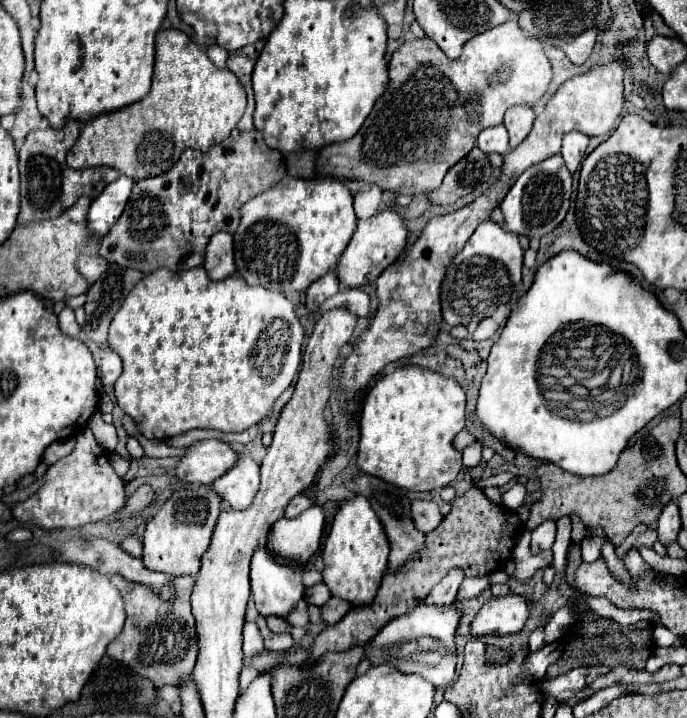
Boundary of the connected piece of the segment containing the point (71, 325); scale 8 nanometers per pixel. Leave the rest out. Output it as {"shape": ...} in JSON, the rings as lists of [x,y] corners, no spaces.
{"shape":[[[65,308],[61,314],[59,314],[59,326],[65,334],[69,336],[77,336],[77,322],[75,322],[75,314],[73,314],[73,308]]]}

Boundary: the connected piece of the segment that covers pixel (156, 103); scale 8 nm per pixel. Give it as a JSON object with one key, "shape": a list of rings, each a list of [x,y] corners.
{"shape":[[[159,30],[151,92],[131,106],[85,122],[67,164],[75,170],[109,166],[135,180],[159,176],[175,166],[185,148],[205,152],[223,142],[241,120],[245,102],[245,90],[231,70],[213,66],[205,50],[185,32]]]}

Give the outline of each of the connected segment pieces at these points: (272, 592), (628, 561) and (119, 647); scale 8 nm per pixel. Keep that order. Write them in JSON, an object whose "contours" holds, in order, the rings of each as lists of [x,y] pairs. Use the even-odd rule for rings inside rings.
{"contours":[[[[261,548],[253,554],[251,560],[251,594],[255,606],[261,616],[281,616],[285,618],[289,610],[303,598],[305,586],[301,582],[301,568],[299,566],[285,566],[277,564],[267,548]]],[[[637,548],[627,550],[627,552],[625,552],[625,556],[623,556],[621,560],[625,562],[625,566],[627,566],[627,570],[629,570],[629,574],[631,574],[631,576],[643,576],[643,574],[647,572],[645,562],[643,562],[641,554],[637,552]]],[[[111,576],[113,586],[119,590],[125,602],[125,628],[121,634],[107,646],[107,656],[127,664],[137,674],[155,682],[157,688],[165,684],[179,686],[179,682],[191,676],[195,660],[197,660],[197,634],[195,634],[195,620],[189,606],[189,596],[193,590],[193,578],[181,576],[175,578],[177,598],[175,602],[161,602],[153,590],[145,586],[137,586],[135,582],[125,582],[121,576]]]]}

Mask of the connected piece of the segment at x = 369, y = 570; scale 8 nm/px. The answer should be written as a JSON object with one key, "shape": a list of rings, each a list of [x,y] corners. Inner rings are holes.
{"shape":[[[355,496],[345,502],[335,514],[331,532],[323,546],[323,582],[331,596],[347,600],[351,606],[369,606],[381,586],[381,578],[387,572],[389,542],[381,530],[381,522],[365,496]]]}

